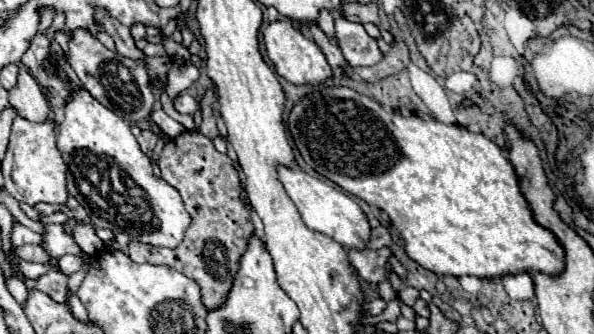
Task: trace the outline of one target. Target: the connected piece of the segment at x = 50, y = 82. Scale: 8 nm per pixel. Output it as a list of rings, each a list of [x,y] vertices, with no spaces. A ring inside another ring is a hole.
[[[32,39],[22,65],[28,67],[54,109],[62,109],[68,93],[82,87],[72,67],[60,59],[60,53],[50,51],[48,39]]]

